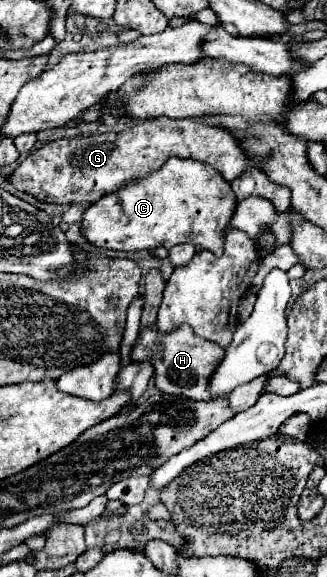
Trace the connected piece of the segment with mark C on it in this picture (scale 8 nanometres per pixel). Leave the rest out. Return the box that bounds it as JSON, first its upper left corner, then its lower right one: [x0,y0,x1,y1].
[82,159,236,255]

